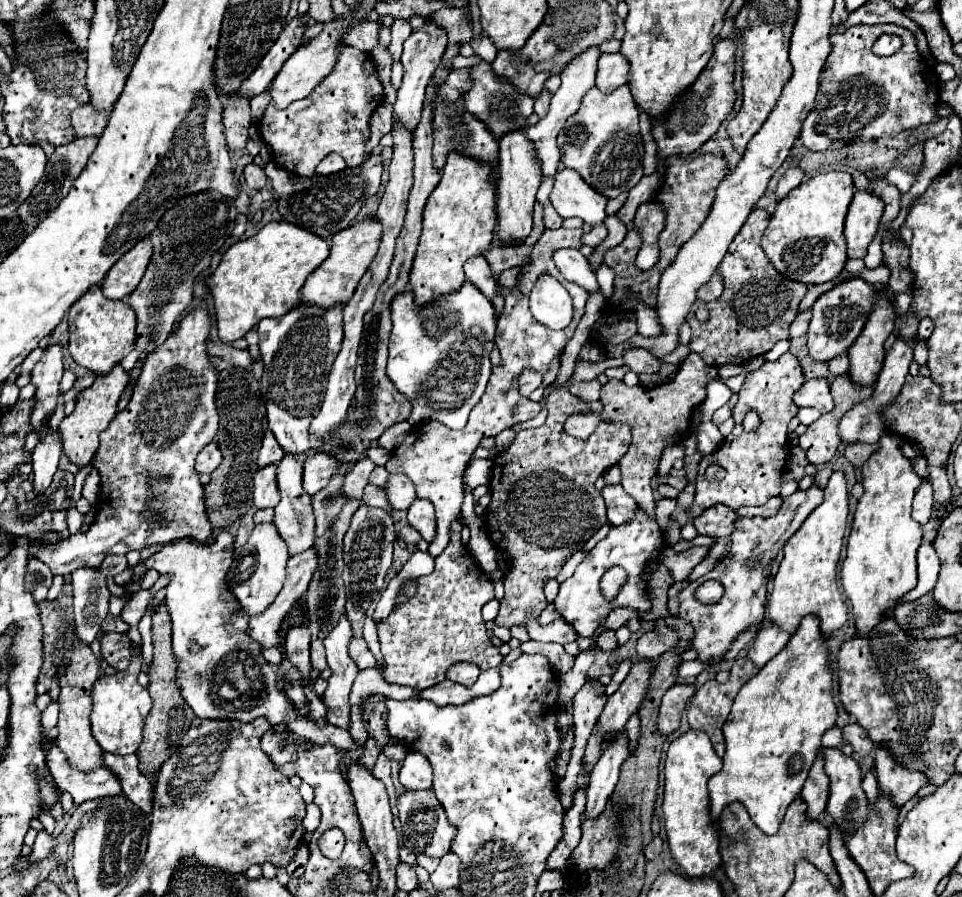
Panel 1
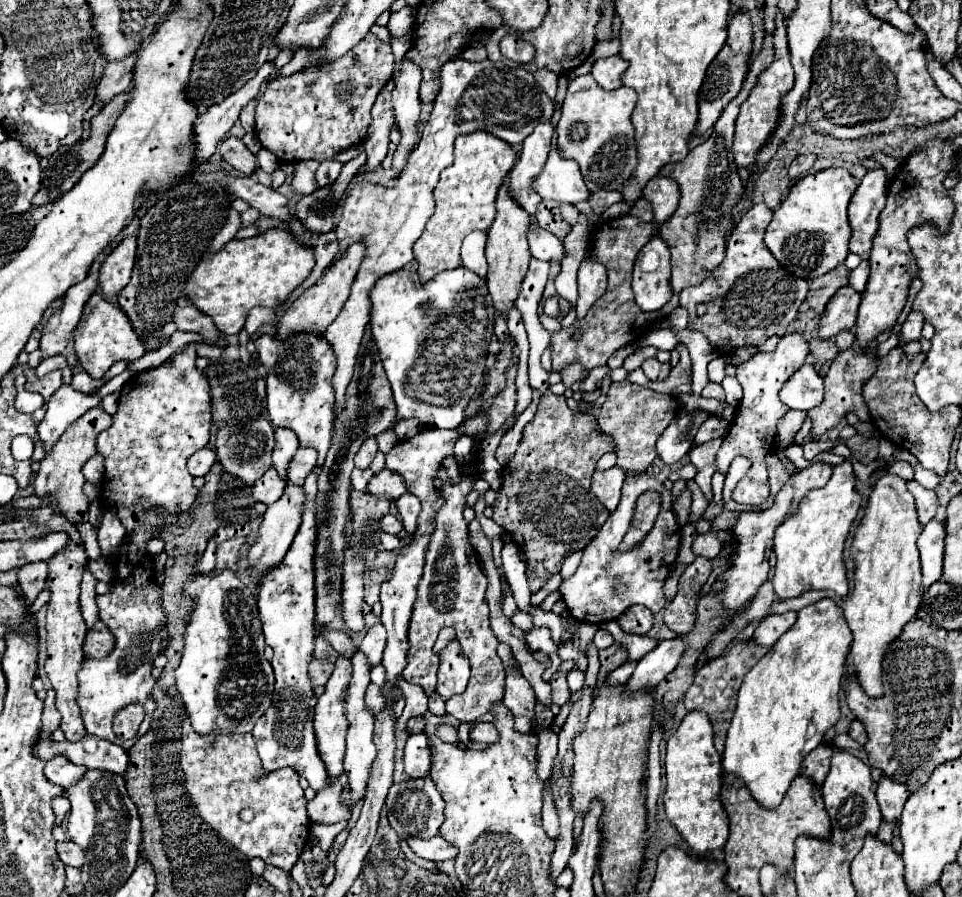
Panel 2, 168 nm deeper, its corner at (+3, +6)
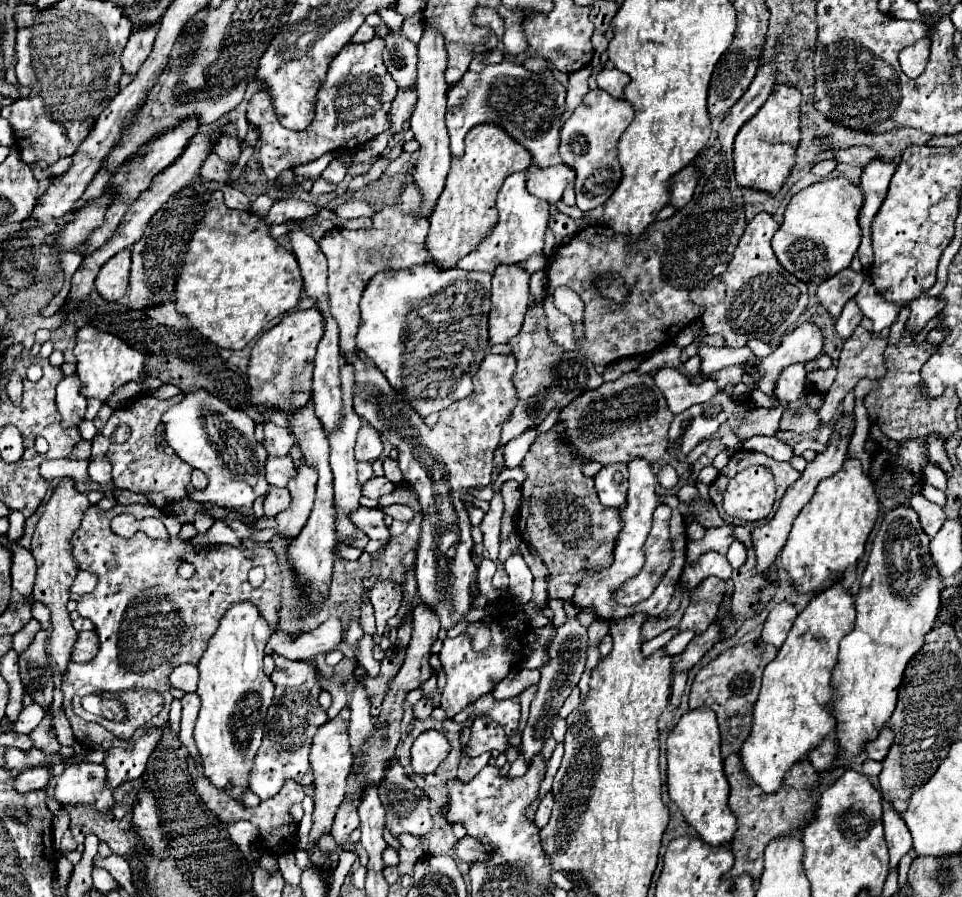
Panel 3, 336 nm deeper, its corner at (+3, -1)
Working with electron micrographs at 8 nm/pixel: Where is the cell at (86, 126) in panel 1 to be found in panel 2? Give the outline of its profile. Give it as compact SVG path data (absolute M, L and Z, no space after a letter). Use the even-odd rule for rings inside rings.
M131 55L131 59L127 63L109 63L97 85L93 103L107 105L119 93L127 91L131 87L131 69L133 67L135 67L135 55Z

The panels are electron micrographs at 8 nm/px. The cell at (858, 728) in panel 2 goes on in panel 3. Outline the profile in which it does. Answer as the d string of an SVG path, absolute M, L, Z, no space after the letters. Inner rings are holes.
M885 726L885 728L879 732L879 738L877 738L875 742L869 742L869 744L865 746L865 754L867 754L871 760L881 762L881 760L887 756L887 752L889 752L889 748L891 748L891 744L893 744L893 738L895 738L893 730Z

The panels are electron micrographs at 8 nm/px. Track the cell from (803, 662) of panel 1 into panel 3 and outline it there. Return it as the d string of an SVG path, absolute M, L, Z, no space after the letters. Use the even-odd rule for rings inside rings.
M835 582L831 588L819 592L803 612L799 612L787 640L783 642L777 658L767 664L763 674L763 686L759 692L759 700L755 702L753 710L753 730L751 738L747 738L747 744L741 746L739 754L743 760L745 770L757 782L763 792L773 794L779 790L785 772L799 762L805 754L809 754L833 728L835 720L831 712L827 710L827 702L831 700L831 670L837 662L839 642L843 636L847 636L853 630L855 624L855 602L853 596L843 588L841 582Z

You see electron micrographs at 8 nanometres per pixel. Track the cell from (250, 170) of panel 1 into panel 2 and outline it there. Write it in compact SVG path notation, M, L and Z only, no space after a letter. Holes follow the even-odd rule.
M229 137L221 143L221 157L243 175L255 173L255 155L237 137Z

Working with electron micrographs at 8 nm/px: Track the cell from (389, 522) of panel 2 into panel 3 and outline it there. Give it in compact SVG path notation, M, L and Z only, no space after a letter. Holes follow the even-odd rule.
M355 508L349 512L349 520L361 528L371 540L387 540L391 538L385 522L383 522L383 512L381 510L371 510L371 508Z

